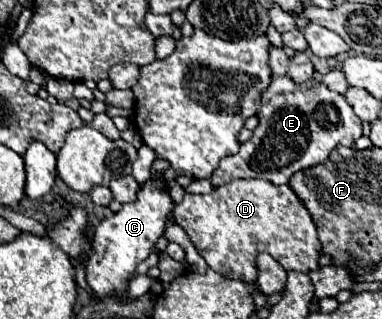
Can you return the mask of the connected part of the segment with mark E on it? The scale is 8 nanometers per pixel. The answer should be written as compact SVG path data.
M274 76L268 90L262 96L258 126L252 132L252 138L240 146L238 154L220 160L220 166L212 174L212 184L222 186L232 178L266 178L272 184L288 184L292 174L306 170L308 166L324 164L336 146L352 146L354 140L358 140L360 136L362 136L362 122L360 118L356 118L352 106L348 106L342 94L328 90L324 82L318 82L314 78L310 78L304 84L296 84L288 76Z

